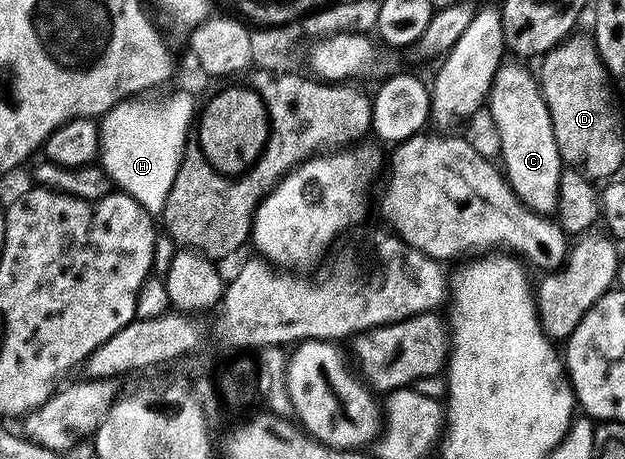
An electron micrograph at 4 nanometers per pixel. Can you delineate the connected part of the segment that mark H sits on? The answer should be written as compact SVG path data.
M173 93L154 109L152 103L145 100L149 99L120 101L100 118L99 164L120 192L135 199L147 212L159 215L181 166L181 156L195 124L195 108L189 93Z

